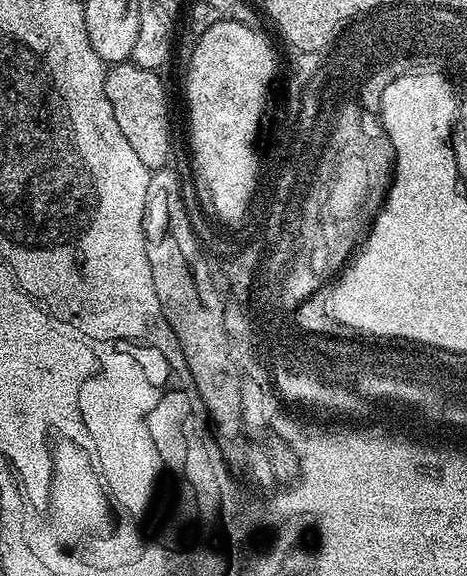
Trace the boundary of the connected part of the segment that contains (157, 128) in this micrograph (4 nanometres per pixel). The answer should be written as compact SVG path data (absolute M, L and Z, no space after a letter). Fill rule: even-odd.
M115 63L108 68L105 95L113 107L121 135L129 139L137 159L149 170L164 168L171 157L171 113L167 110L167 89L158 72L130 63Z

